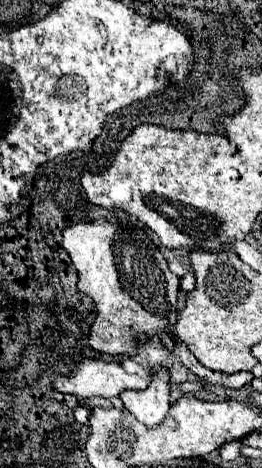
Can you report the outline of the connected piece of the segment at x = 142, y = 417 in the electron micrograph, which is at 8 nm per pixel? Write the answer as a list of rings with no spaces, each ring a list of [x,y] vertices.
[[[157,367],[151,375],[147,389],[143,391],[123,391],[119,399],[123,405],[147,427],[155,427],[163,421],[169,411],[169,369]]]

